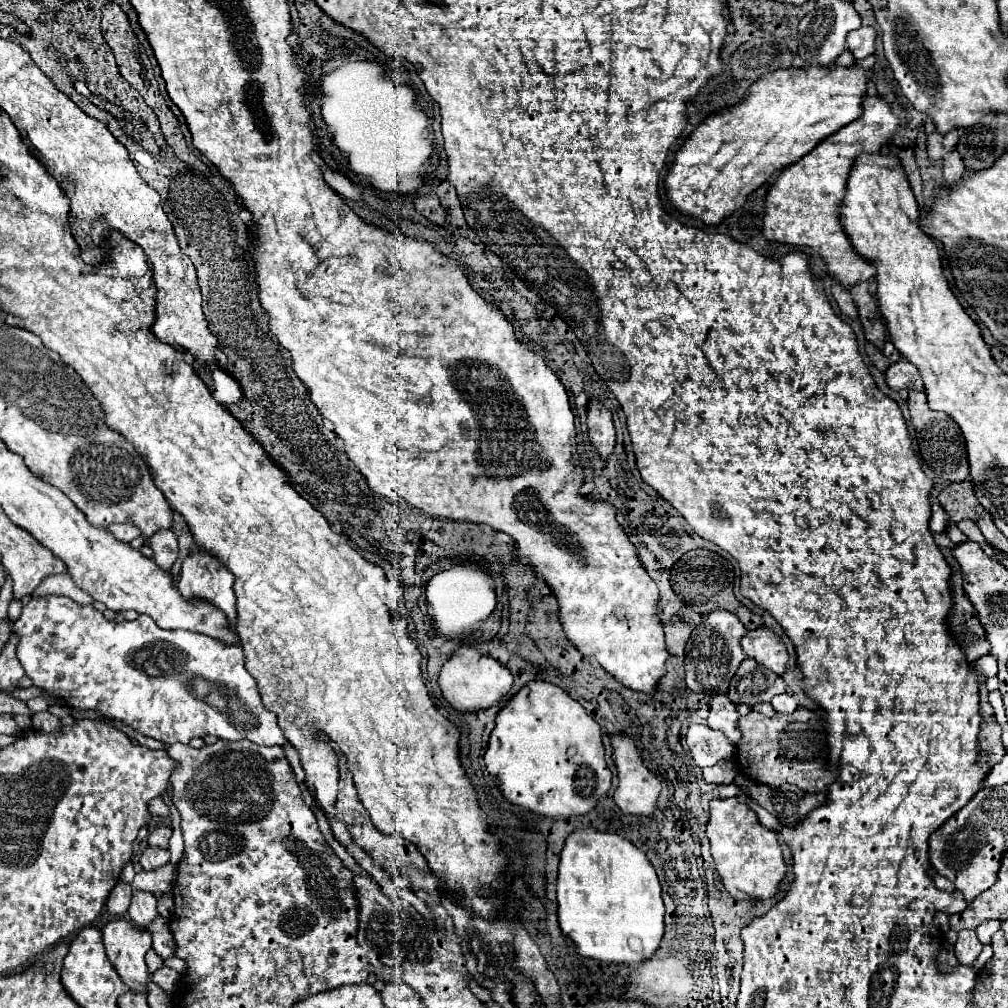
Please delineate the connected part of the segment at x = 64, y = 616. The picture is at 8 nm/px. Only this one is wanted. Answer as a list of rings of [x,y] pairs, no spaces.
[[[57,595],[31,599],[15,621],[13,631],[21,639],[17,657],[27,677],[33,679],[35,687],[65,699],[75,709],[99,709],[103,715],[121,719],[143,735],[163,743],[189,743],[205,735],[229,741],[249,739],[257,745],[283,745],[287,741],[277,725],[277,717],[261,703],[257,681],[245,669],[241,645],[227,645],[193,631],[165,631],[149,615],[123,623],[107,621],[95,607],[83,607],[69,597]]]

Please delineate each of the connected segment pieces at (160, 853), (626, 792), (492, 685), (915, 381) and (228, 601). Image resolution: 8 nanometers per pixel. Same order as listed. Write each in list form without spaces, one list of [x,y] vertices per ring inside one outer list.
[[[147,847],[139,859],[141,867],[145,871],[153,871],[155,867],[161,867],[161,865],[167,865],[169,863],[169,851],[165,849],[153,849],[153,847]]]
[[[615,735],[611,741],[613,741],[613,749],[615,749],[613,759],[617,765],[617,775],[619,775],[619,787],[615,789],[613,801],[627,815],[651,817],[657,809],[657,797],[661,793],[661,781],[643,765],[641,755],[639,755],[639,751],[637,751],[637,747],[629,735]]]
[[[459,647],[449,657],[449,661],[445,661],[443,671],[439,675],[439,687],[443,691],[443,697],[451,703],[453,709],[461,713],[477,713],[493,707],[509,693],[511,685],[513,685],[513,675],[507,667],[503,667],[497,659],[481,655],[471,647]]]
[[[897,361],[897,363],[889,365],[889,369],[885,371],[885,379],[893,391],[899,391],[899,389],[923,391],[921,375],[919,375],[917,367],[909,361]]]
[[[203,551],[189,555],[183,561],[179,591],[189,601],[207,601],[221,609],[233,627],[237,621],[237,597],[233,593],[233,575],[223,563]]]

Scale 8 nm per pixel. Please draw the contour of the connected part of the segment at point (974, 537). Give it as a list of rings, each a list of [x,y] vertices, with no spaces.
[[[961,521],[961,523],[957,523],[957,527],[971,539],[971,541],[975,541],[975,543],[979,543],[989,555],[993,555],[993,559],[997,559],[995,557],[995,553],[993,553],[993,549],[991,549],[991,545],[985,541],[985,537],[983,537],[983,533],[977,529],[977,525],[973,523],[973,521]]]

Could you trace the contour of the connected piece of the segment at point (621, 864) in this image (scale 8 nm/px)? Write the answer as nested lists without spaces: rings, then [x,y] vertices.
[[[577,829],[567,837],[559,863],[557,905],[561,933],[575,943],[575,949],[581,957],[599,961],[603,965],[639,965],[655,955],[663,939],[665,907],[655,869],[643,851],[615,833]]]

